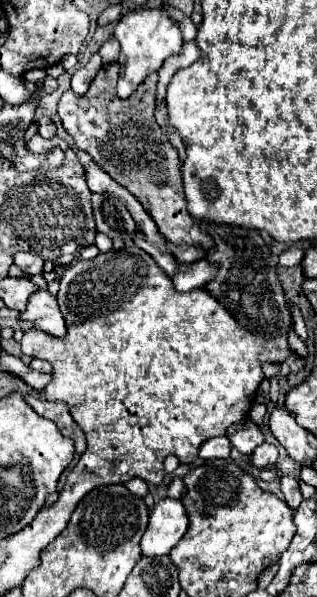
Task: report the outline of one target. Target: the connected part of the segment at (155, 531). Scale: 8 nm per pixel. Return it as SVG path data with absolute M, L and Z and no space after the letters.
M164 498L156 502L150 512L148 528L142 536L142 554L144 556L162 556L168 554L188 530L188 514L180 500Z

